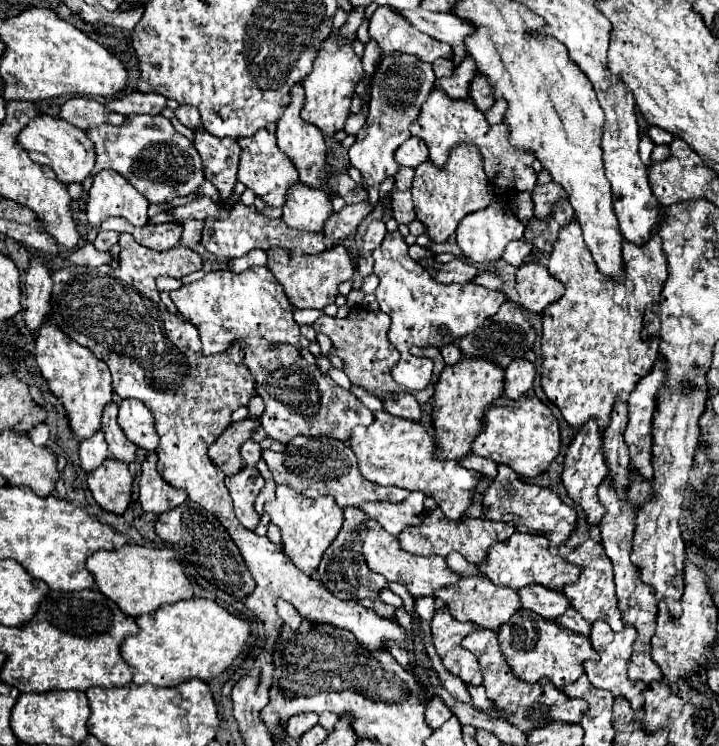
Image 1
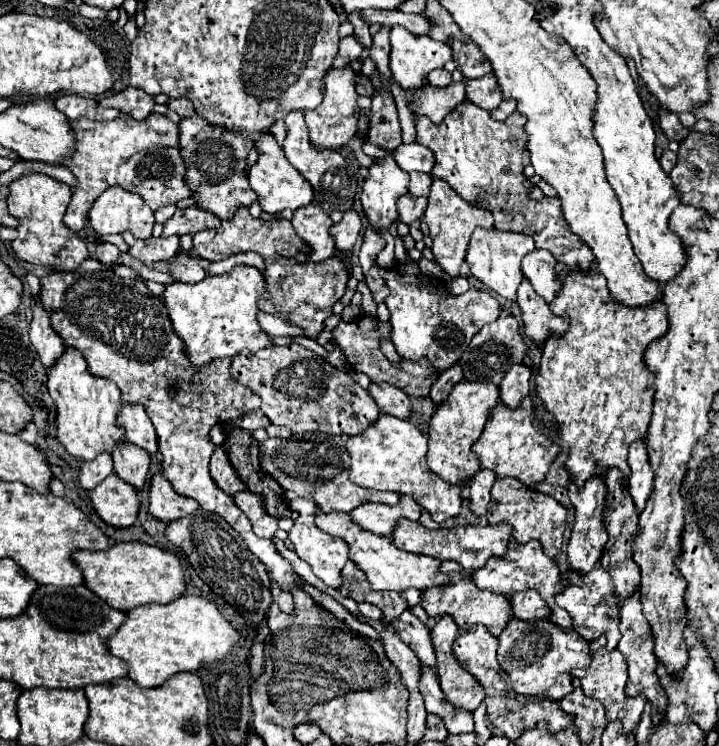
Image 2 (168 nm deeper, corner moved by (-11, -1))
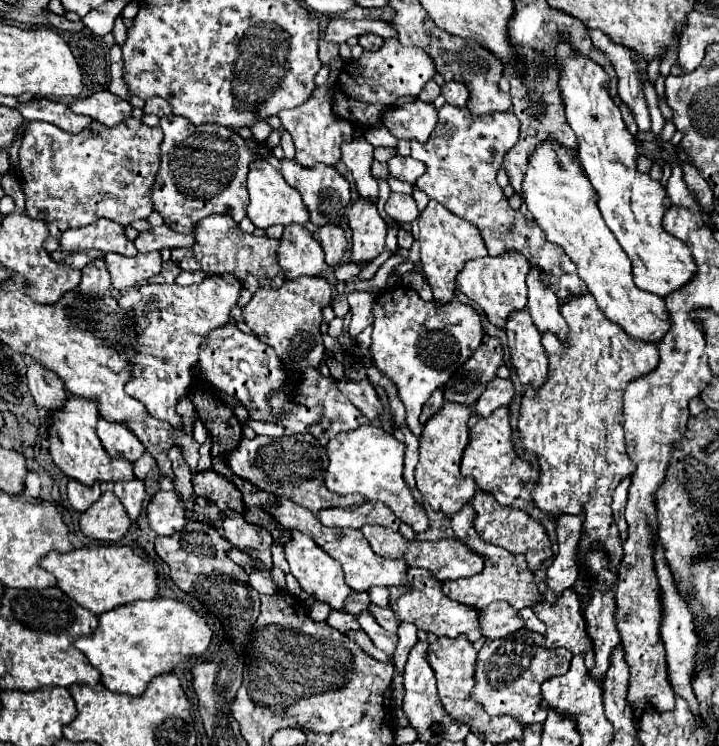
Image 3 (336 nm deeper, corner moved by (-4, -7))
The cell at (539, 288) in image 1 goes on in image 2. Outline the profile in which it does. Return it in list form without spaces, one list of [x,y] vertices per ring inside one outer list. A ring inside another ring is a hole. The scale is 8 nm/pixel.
[[[522,279],[518,287],[518,305],[522,309],[524,333],[536,343],[544,343],[550,333],[562,335],[568,329],[568,315],[554,315],[550,305],[536,295],[532,283]]]

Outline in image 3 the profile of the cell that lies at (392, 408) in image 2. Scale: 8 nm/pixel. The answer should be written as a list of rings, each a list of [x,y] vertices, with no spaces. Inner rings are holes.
[[[339,379],[335,381],[337,389],[341,389],[341,393],[345,397],[349,397],[349,401],[367,417],[367,419],[377,419],[383,411],[381,401],[373,389],[373,385],[363,379],[363,381],[351,381],[351,379]]]

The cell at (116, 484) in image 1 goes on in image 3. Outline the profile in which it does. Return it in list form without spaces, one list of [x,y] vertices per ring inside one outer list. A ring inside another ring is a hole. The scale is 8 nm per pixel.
[[[105,491],[99,501],[81,515],[79,527],[85,537],[115,543],[129,531],[131,519],[127,517],[121,501],[117,501],[117,495],[113,491]]]

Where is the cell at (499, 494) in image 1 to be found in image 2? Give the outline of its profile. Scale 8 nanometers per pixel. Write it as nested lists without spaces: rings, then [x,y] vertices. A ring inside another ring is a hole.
[[[504,477],[504,479],[496,479],[494,487],[492,487],[492,501],[488,505],[488,513],[486,519],[490,525],[496,523],[508,523],[514,527],[512,537],[518,543],[528,543],[532,539],[538,539],[542,543],[542,549],[548,557],[556,557],[562,549],[562,541],[554,539],[554,533],[558,537],[562,537],[562,533],[566,531],[566,519],[568,519],[568,511],[566,507],[562,507],[554,497],[544,495],[544,493],[536,493],[528,487],[524,487],[524,483],[520,483],[518,479],[512,477]]]

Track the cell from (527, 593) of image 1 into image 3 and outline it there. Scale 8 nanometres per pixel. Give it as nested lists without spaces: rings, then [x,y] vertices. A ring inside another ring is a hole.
[[[497,601],[481,609],[479,619],[485,639],[501,639],[523,627],[523,619],[517,617],[517,609],[511,609],[505,601]]]

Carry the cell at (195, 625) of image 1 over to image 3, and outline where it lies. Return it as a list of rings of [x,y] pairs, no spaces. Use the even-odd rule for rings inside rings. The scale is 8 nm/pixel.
[[[175,599],[131,601],[101,613],[99,625],[87,637],[79,637],[75,647],[85,653],[89,663],[101,673],[101,683],[109,691],[141,695],[149,681],[161,673],[169,673],[185,657],[201,655],[211,643],[207,621],[189,605]]]

